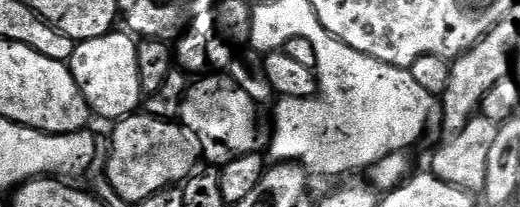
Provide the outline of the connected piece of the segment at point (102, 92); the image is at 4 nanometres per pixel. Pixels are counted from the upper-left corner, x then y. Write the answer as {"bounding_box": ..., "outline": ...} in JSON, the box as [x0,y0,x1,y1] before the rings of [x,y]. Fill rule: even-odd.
{"bounding_box":[69,31,144,123],"outline":[[[111,31],[96,39],[77,42],[69,59],[70,70],[95,118],[117,123],[139,112],[144,101],[140,87],[140,63],[136,59],[138,41],[129,32]]]}

